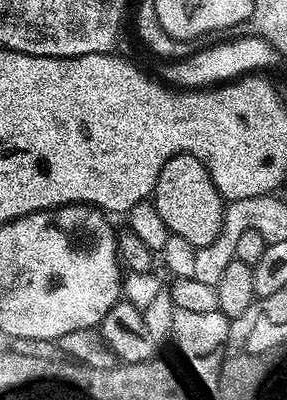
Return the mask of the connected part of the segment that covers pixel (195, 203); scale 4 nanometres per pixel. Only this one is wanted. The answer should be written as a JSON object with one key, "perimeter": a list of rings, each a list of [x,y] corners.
{"perimeter":[[[179,152],[169,158],[165,166],[161,166],[153,202],[157,206],[157,214],[161,214],[171,235],[185,238],[185,242],[192,244],[196,250],[209,247],[223,232],[225,201],[209,170],[205,170],[205,166],[197,158],[193,158],[193,154]]]}

